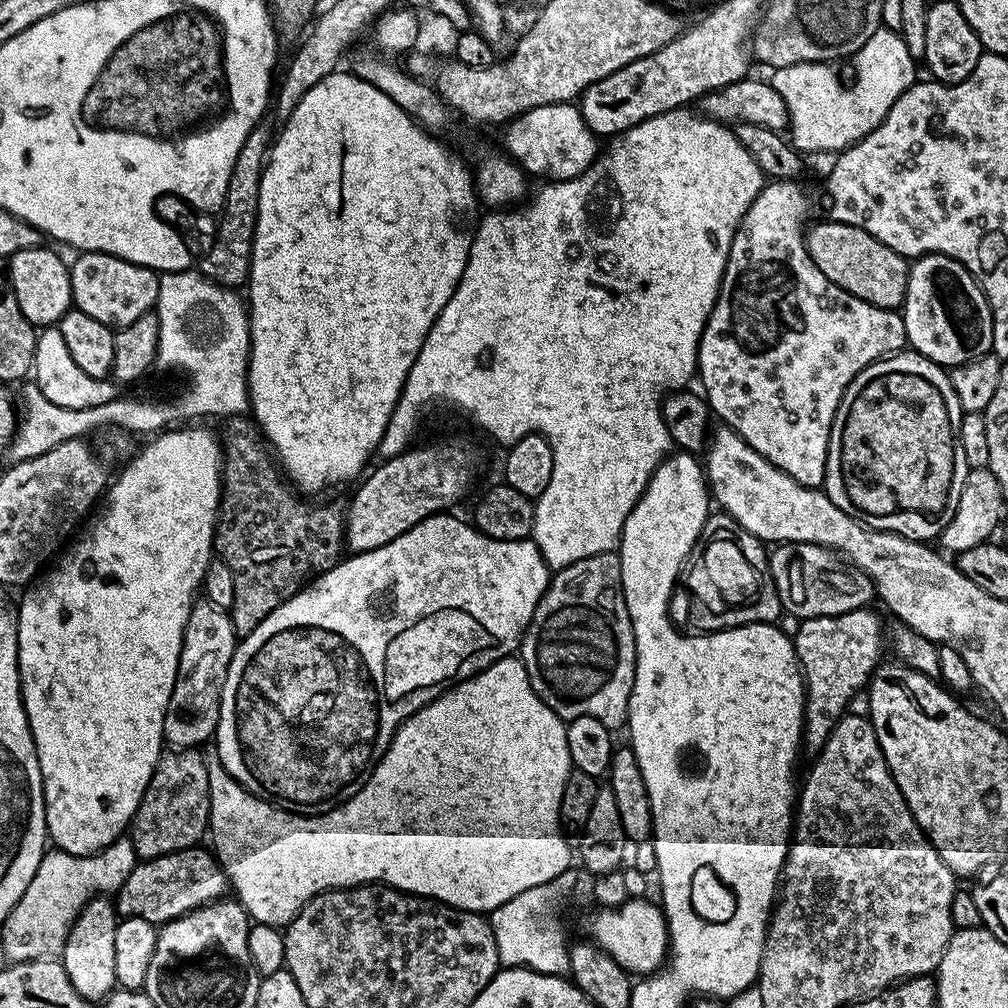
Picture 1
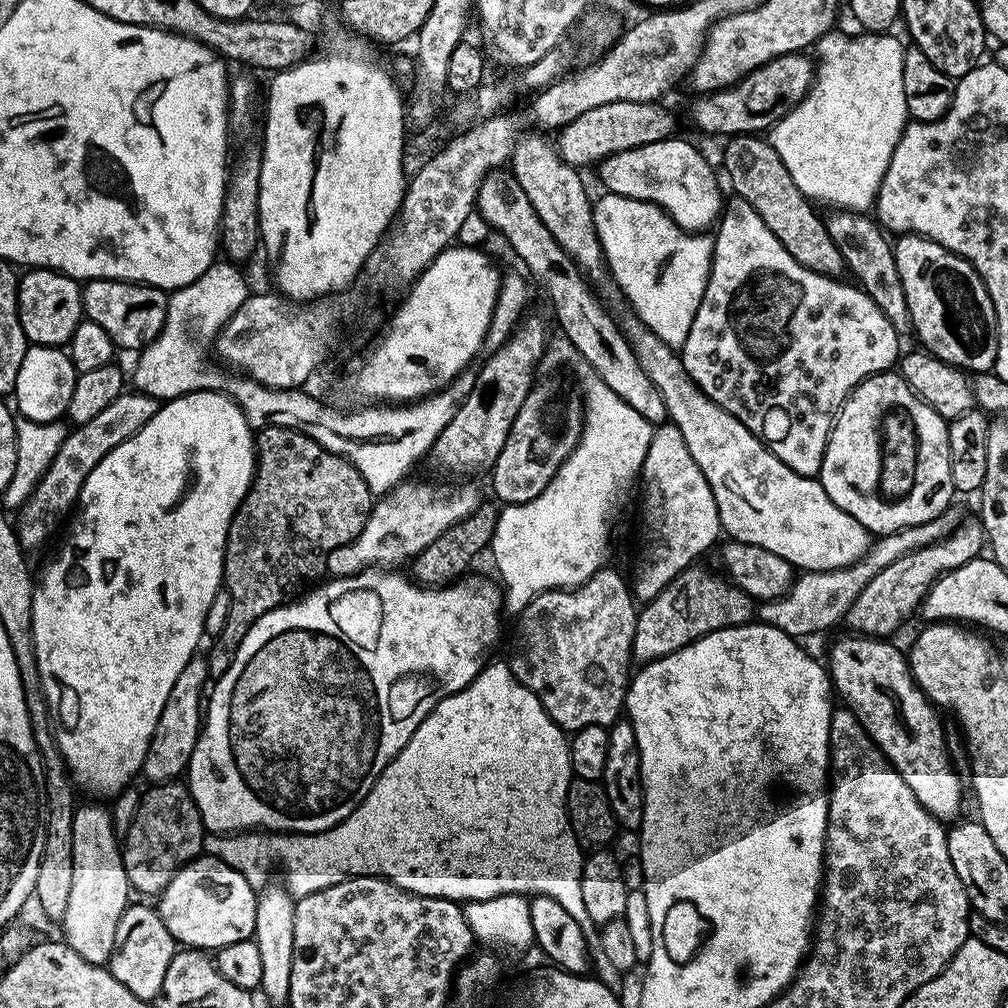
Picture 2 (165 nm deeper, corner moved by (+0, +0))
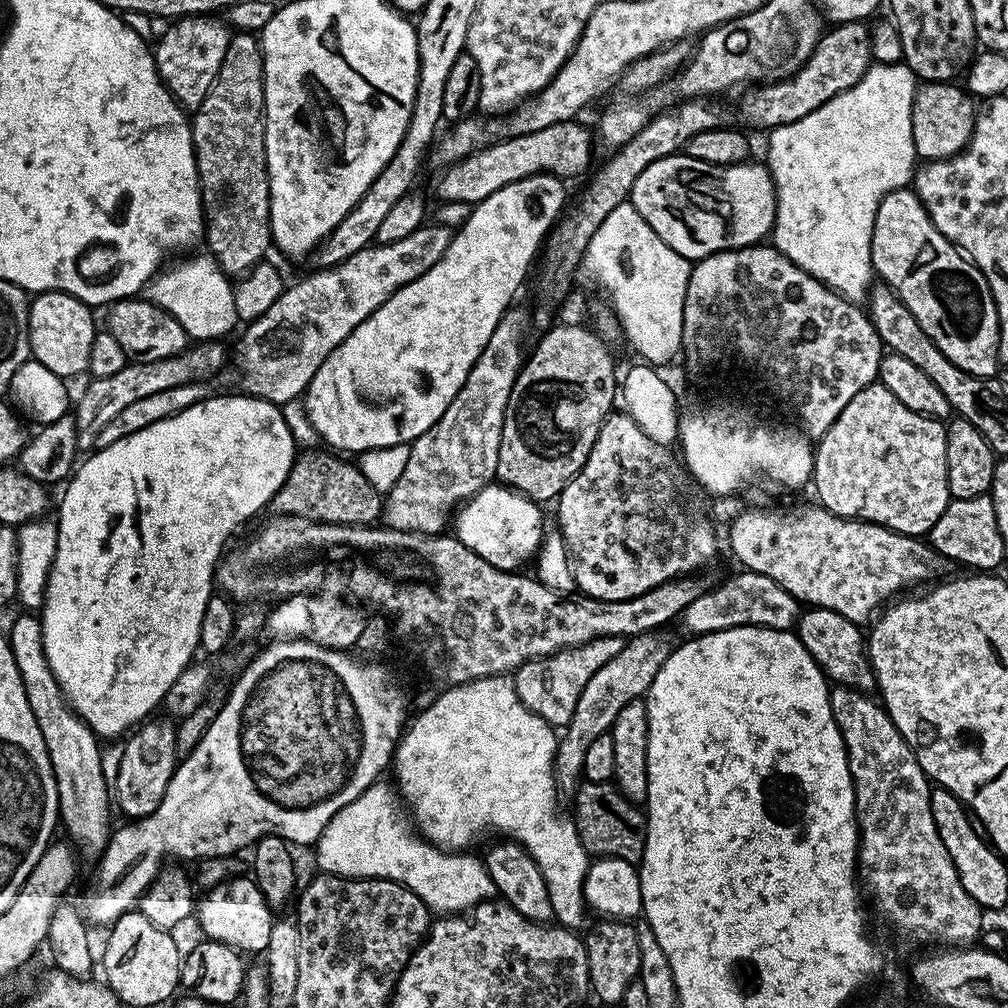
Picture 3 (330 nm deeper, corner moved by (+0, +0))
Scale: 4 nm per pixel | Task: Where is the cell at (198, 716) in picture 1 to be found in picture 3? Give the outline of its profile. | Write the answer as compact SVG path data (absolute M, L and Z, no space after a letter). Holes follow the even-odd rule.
M152 718L141 723L123 741L123 743L125 742L124 749L121 750L120 761L116 764L114 800L115 803L116 800L120 803L121 810L128 815L125 816L128 818L152 816L154 810L158 810L158 806L166 794L166 786L170 786L170 778L176 772L178 763L176 729L171 723L167 724L167 722L169 723L167 719L164 719L165 721L156 719Z

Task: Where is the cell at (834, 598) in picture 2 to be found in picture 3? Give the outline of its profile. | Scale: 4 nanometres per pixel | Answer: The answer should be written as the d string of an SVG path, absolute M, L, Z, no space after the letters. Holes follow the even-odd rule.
M736 570L729 580L722 581L717 588L709 587L698 598L694 598L694 602L690 602L686 610L680 613L678 624L696 638L742 626L787 632L797 627L801 611L801 601L796 600L790 590L782 590L774 578L766 578L766 574L757 572Z

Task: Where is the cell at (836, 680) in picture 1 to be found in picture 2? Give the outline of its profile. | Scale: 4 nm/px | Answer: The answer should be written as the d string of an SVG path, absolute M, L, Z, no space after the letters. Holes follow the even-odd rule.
M967 519L955 532L926 548L914 548L900 554L893 564L877 571L872 580L858 594L846 617L857 633L868 638L888 638L892 631L924 603L928 589L944 575L966 562L977 559L986 548L986 533L979 519Z

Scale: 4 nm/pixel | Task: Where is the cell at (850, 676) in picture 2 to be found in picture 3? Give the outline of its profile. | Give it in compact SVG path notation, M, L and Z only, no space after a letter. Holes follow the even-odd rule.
M809 607L800 613L798 635L802 646L806 646L829 681L866 693L876 688L876 675L872 673L872 664L868 660L866 636L861 625L850 622L850 618L842 618L842 614L834 610Z

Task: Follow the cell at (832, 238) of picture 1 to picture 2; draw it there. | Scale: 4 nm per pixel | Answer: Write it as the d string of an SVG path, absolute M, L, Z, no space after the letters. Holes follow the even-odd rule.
M745 134L731 137L725 144L728 145L724 148L724 168L732 183L731 191L758 210L758 218L766 222L770 234L774 234L774 238L790 250L792 257L815 275L831 278L840 271L843 273L846 268L844 259L830 238L827 223L822 216L820 220L819 214L812 209L815 208L813 201L804 196L798 186L794 186L786 170L786 162L782 162L772 143L763 135Z

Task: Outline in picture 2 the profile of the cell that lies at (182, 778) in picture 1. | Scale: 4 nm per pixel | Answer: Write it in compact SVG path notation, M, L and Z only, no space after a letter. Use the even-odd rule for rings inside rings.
M187 783L152 784L149 789L136 808L128 837L123 837L122 851L131 891L156 898L183 864L205 851L206 829Z

